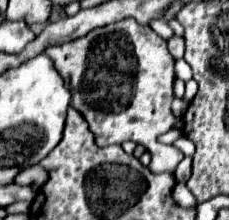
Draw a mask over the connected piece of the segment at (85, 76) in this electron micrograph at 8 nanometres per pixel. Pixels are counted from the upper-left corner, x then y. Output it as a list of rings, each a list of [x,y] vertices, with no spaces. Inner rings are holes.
[[[126,18],[120,22],[108,24],[104,28],[96,28],[88,36],[78,38],[74,42],[46,48],[46,56],[52,58],[58,74],[62,74],[66,88],[72,94],[72,108],[76,108],[86,118],[90,132],[94,134],[94,140],[98,146],[104,148],[110,144],[122,144],[126,140],[132,140],[136,144],[142,144],[152,154],[150,170],[154,174],[176,170],[176,166],[184,158],[184,154],[174,146],[158,144],[158,140],[156,140],[160,134],[168,132],[176,122],[176,118],[170,110],[172,100],[174,100],[172,84],[176,78],[174,76],[174,58],[170,56],[164,38],[160,38],[150,26],[140,26],[138,22],[134,22],[134,18]]]

